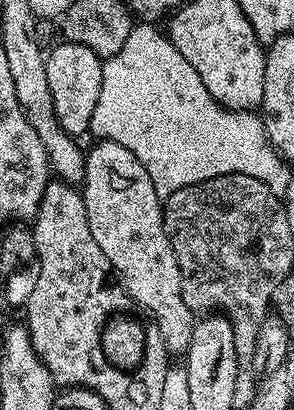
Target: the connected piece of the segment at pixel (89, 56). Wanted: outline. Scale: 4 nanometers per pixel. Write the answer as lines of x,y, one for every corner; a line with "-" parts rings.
69,41
59,43
46,54
44,60
50,96
53,97
54,113
63,131
79,137
79,134
86,134
90,128
93,110
97,107
101,93
104,62
88,46

